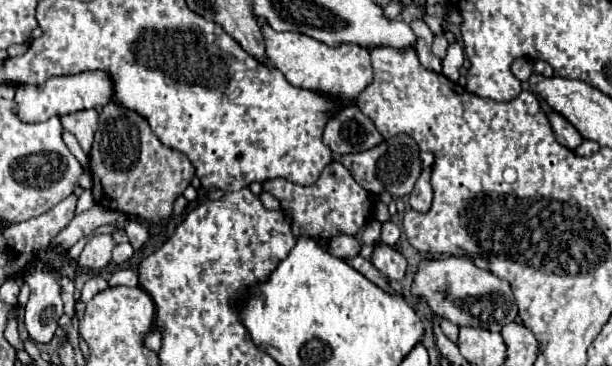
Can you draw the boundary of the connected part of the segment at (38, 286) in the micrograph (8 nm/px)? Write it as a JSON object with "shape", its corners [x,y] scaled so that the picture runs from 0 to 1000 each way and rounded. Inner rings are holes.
{"shape":[[[67,716],[41,743],[41,765],[51,787],[51,809],[41,836],[41,896],[60,940],[83,934],[96,896],[93,874],[103,858],[103,825],[93,760],[93,738],[83,749],[70,743]]]}

